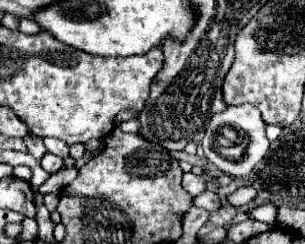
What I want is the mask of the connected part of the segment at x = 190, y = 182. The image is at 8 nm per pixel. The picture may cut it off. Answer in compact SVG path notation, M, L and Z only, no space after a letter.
M183 173L183 187L195 197L195 195L201 195L205 191L205 183L199 175L193 175L193 173Z

